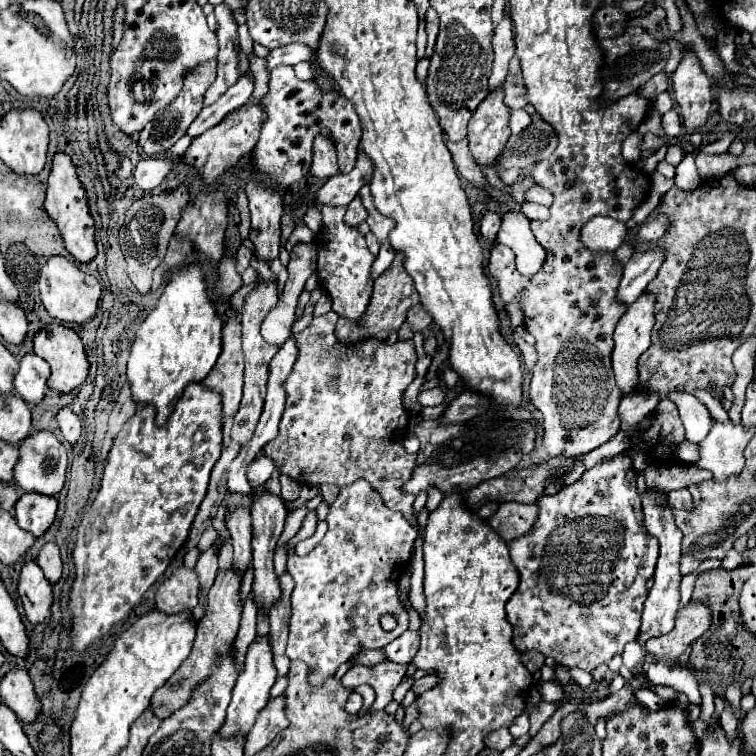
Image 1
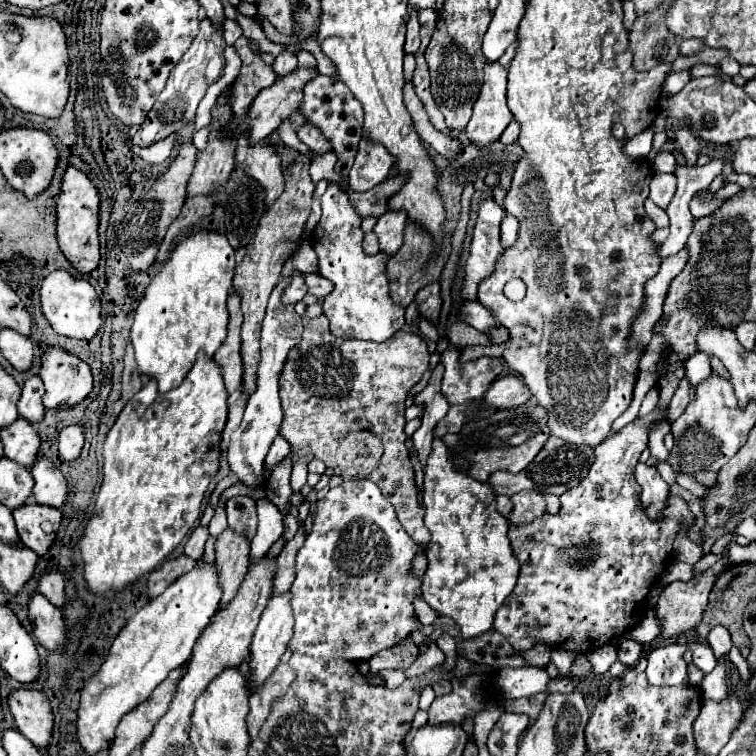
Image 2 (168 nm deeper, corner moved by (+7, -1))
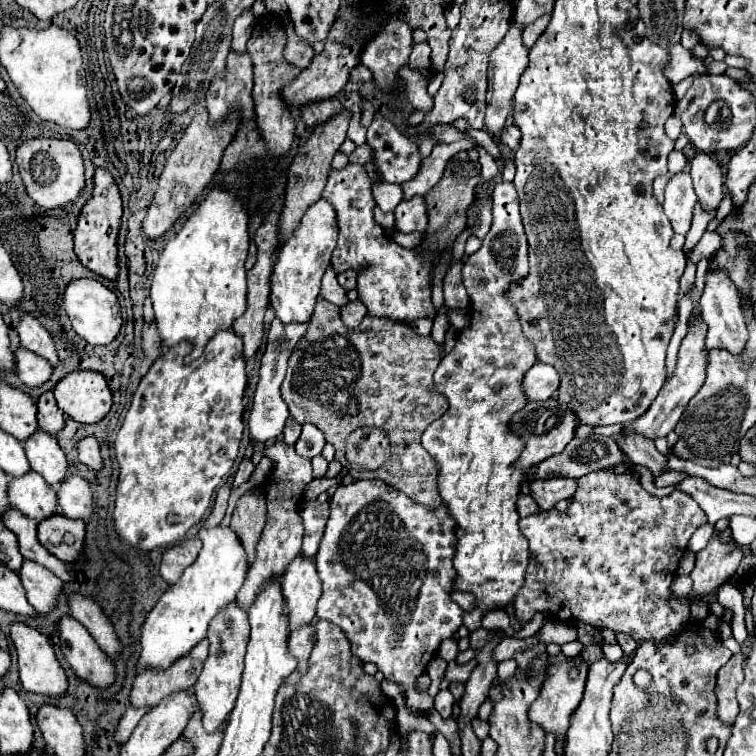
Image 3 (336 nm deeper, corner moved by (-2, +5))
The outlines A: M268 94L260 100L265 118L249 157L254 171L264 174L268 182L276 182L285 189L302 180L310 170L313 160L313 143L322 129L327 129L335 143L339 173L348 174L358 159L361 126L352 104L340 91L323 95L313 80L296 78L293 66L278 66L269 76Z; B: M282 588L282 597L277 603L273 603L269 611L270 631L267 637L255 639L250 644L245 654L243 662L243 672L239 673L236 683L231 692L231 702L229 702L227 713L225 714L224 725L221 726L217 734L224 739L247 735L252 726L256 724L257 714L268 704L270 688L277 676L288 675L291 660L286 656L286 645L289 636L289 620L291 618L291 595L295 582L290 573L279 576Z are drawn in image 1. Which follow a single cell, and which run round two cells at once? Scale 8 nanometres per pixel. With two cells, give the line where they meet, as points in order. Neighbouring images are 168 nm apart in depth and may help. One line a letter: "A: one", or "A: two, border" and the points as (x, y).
A: one
B: two, border (268, 637), (273, 665), (277, 675)

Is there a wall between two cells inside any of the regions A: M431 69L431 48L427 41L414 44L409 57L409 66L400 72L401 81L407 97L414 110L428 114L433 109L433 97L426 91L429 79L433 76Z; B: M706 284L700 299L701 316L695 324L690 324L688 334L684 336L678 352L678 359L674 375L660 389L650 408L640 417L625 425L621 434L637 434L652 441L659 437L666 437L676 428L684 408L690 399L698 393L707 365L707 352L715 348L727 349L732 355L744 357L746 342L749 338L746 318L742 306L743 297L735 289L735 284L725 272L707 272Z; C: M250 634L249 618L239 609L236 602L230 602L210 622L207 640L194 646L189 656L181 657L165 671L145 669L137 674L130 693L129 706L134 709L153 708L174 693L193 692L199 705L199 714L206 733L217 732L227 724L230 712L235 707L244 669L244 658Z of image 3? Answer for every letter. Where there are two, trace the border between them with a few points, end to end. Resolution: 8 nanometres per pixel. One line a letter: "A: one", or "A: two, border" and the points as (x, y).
A: two, border (409, 67), (420, 68), (429, 77)
B: two, border (700, 318), (706, 327), (702, 346), (707, 351)
C: two, border (207, 639), (207, 657), (192, 690)

